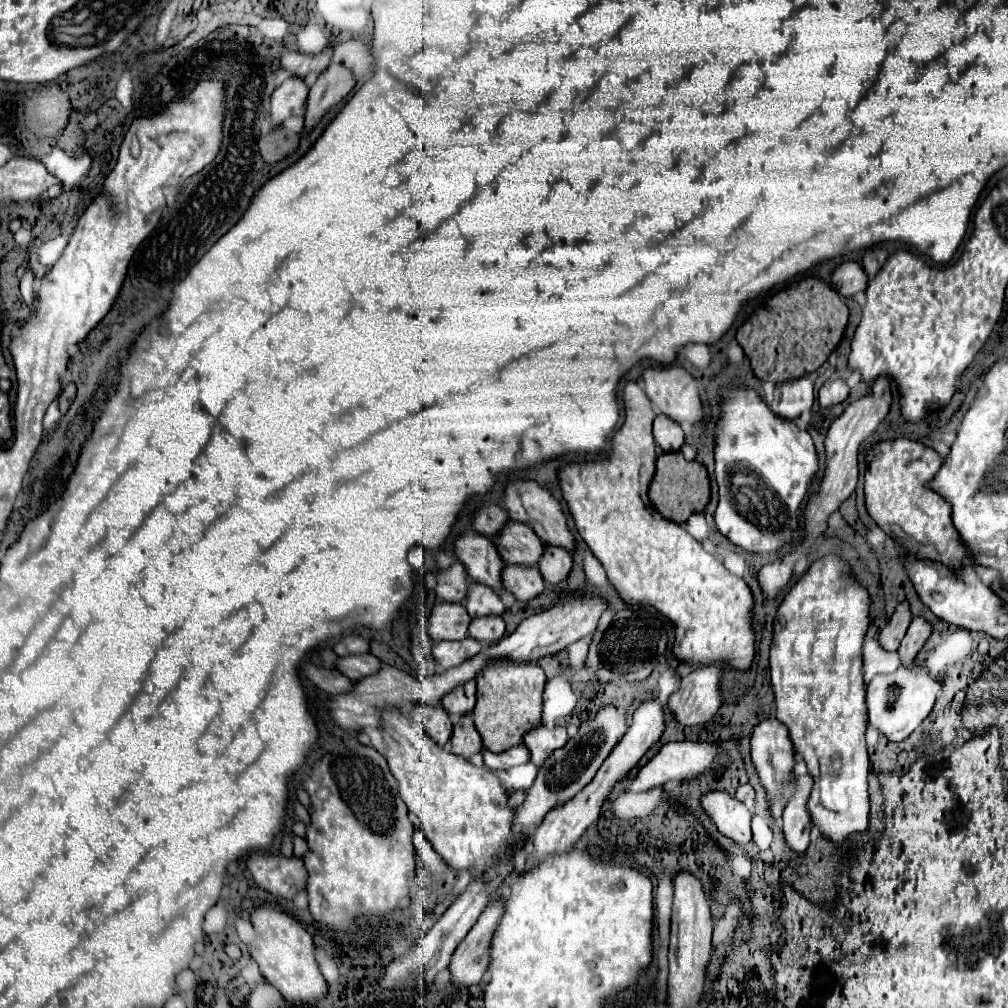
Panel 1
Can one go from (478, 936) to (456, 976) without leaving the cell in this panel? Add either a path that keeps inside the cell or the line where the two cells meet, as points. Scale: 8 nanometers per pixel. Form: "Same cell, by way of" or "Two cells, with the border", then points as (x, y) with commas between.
Same cell, by way of (466, 955)

